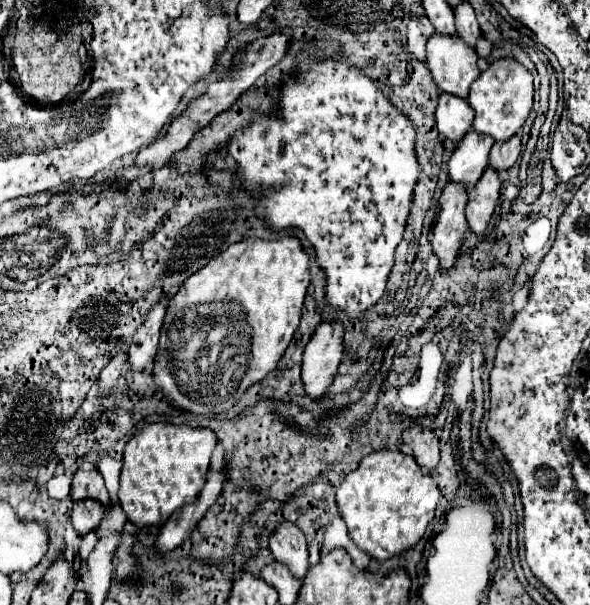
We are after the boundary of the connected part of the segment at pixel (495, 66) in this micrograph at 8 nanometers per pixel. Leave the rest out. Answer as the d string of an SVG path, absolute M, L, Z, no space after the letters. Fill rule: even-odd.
M501 59L489 65L487 71L479 75L479 81L471 85L471 95L469 95L469 105L475 111L475 121L473 129L477 133L485 133L493 137L497 143L503 143L511 139L523 123L527 121L531 107L533 107L533 75L519 65L513 59Z

